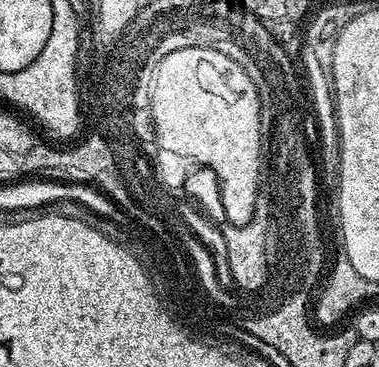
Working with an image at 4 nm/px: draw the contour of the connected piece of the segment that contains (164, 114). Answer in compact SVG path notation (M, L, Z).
M182 46L173 47L171 50L166 51L165 57L162 58L160 62L158 62L157 69L154 70L154 74L151 79L151 108L152 108L152 123L154 124L154 130L156 131L155 143L159 145L160 148L165 148L166 150L172 150L177 154L185 154L188 159L192 162L197 162L197 160L201 160L202 163L205 164L206 167L209 168L210 171L216 175L216 180L220 185L218 185L218 191L220 193L220 207L219 211L221 213L224 212L224 220L230 224L245 224L250 221L249 213L255 213L252 209L252 192L255 192L256 185L256 153L260 151L260 132L259 132L259 114L256 113L256 107L259 106L259 96L258 90L255 89L254 83L250 82L250 78L247 77L246 70L242 70L242 66L238 66L238 62L236 62L231 55L227 51L221 50L215 46L198 46L202 48L178 48Z

